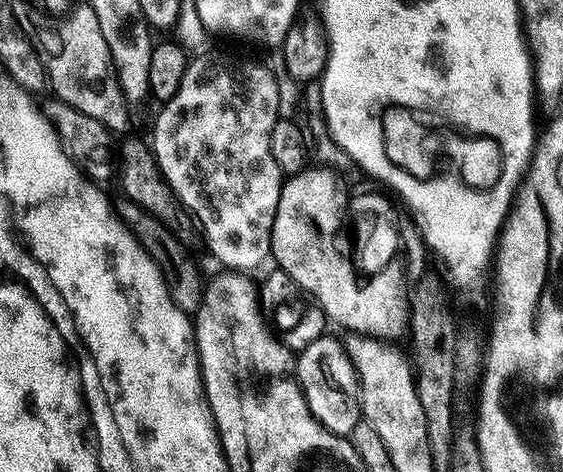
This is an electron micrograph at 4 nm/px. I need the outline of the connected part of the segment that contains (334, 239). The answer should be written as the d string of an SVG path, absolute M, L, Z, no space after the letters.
M315 164L308 169L302 170L300 174L290 175L290 177L284 181L283 187L281 188L281 200L277 200L277 216L273 220L273 228L271 229L271 258L273 259L273 262L275 262L274 265L278 267L278 269L285 271L285 273L291 277L292 283L294 283L296 287L300 286L305 293L312 294L312 296L319 301L316 302L318 309L322 310L323 313L327 315L328 319L334 323L334 325L336 322L337 325L344 326L345 329L351 330L347 332L354 332L359 336L370 336L380 340L397 340L393 338L401 337L403 332L405 334L405 331L409 326L409 279L405 273L404 267L400 265L398 261L394 260L390 262L383 271L379 271L376 274L370 275L370 277L366 279L368 282L365 283L364 286L359 283L360 275L357 273L357 266L352 258L353 242L349 237L348 231L346 230L347 234L345 231L343 231L343 225L346 227L349 222L348 201L348 187L345 185L344 179L340 177L340 175L336 173L334 169L330 169L322 164Z

